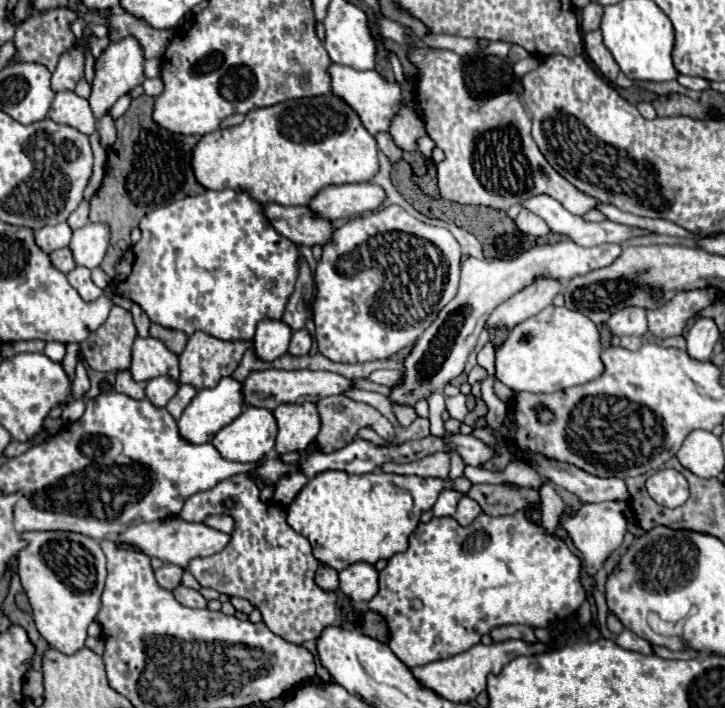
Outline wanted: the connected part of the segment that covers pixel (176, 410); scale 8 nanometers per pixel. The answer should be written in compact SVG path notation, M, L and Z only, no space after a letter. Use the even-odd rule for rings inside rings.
M180 384L176 396L166 404L166 410L174 416L174 418L180 418L182 410L192 402L192 398L196 396L196 390L192 386L186 386L186 384Z

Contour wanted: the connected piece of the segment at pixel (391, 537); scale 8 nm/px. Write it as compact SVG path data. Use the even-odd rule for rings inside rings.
M320 472L308 484L300 490L300 496L292 500L288 506L288 524L302 536L308 538L312 544L312 554L320 564L328 564L330 568L344 570L350 564L366 562L376 564L378 560L388 560L396 552L404 552L408 548L408 536L414 532L414 528L420 522L422 512L430 510L436 502L442 488L454 488L458 492L466 492L470 488L470 482L460 476L454 482L440 480L440 478L420 478L420 476L398 476L398 474L386 474L386 472L370 472L370 474L348 474L348 472Z

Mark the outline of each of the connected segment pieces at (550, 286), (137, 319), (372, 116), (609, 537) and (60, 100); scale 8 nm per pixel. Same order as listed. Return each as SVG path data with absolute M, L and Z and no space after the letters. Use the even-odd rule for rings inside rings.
M548 278L534 280L532 284L528 284L528 288L522 288L520 292L516 292L516 296L510 296L504 304L500 304L490 314L486 328L498 328L498 326L514 328L516 324L524 322L526 318L550 306L560 290L562 290L560 280L548 280Z
M132 304L130 312L132 312L132 318L134 318L134 324L136 324L136 330L138 330L138 336L140 336L140 338L148 336L148 328L150 328L150 320L148 320L148 316L146 316L146 314L142 312L142 308L140 308L138 304Z
M334 62L328 66L328 76L332 80L332 94L340 96L360 116L360 122L370 134L384 132L390 128L390 118L400 108L400 100L402 100L402 92L398 84L386 82L376 70L360 72Z
M610 500L600 504L582 504L578 512L562 512L560 526L568 532L574 546L582 552L588 572L594 574L602 566L602 562L608 558L608 554L622 544L622 538L626 532L626 518L622 514L622 504L616 500Z
M58 92L50 106L48 118L52 118L56 124L72 126L86 136L96 130L96 118L92 116L88 100L76 96L74 92Z

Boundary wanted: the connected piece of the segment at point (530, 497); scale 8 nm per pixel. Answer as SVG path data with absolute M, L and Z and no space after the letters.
M472 484L466 492L468 498L476 500L488 516L510 516L522 510L528 502L538 502L540 494L532 488L510 490L504 484Z

